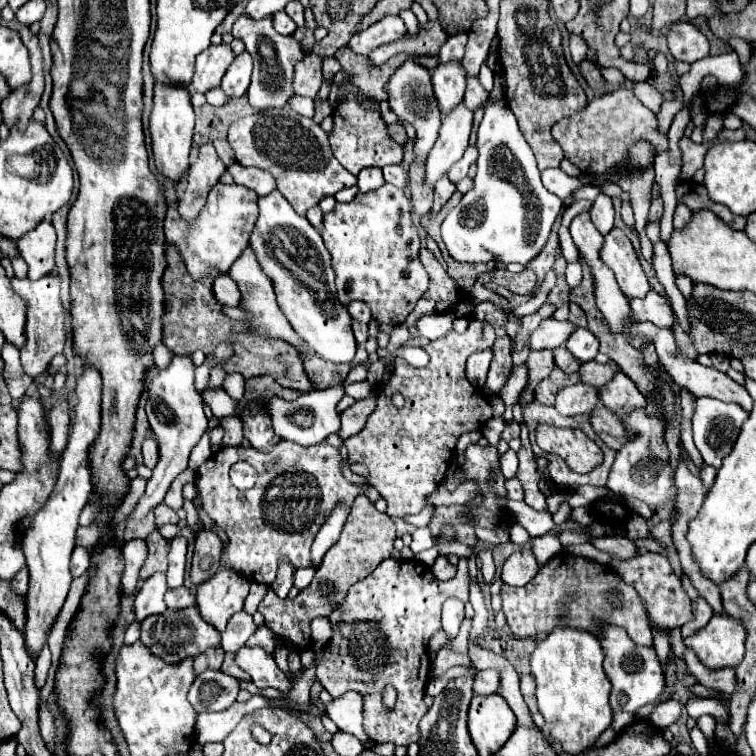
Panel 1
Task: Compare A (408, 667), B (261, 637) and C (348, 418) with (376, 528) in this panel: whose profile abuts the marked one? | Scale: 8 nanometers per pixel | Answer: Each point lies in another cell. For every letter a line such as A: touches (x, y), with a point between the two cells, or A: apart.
A: touches (354, 584)
B: touches (271, 631)
C: apart

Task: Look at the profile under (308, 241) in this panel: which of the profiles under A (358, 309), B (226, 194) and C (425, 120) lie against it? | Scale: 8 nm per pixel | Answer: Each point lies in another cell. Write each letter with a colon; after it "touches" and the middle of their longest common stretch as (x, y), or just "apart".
A: touches (349, 313)
B: touches (256, 219)
C: apart

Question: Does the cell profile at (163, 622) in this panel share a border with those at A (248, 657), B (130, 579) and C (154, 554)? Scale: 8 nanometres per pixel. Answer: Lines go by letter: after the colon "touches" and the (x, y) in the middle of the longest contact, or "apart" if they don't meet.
A: apart
B: apart
C: apart

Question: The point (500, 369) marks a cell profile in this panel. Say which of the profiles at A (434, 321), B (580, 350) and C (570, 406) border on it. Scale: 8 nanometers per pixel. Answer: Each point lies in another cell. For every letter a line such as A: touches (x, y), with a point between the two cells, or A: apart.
A: apart
B: apart
C: apart

